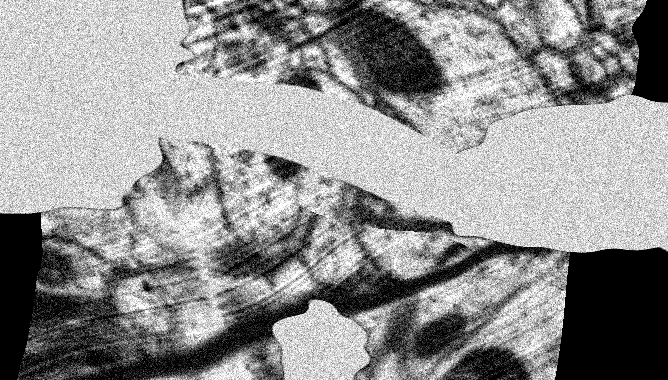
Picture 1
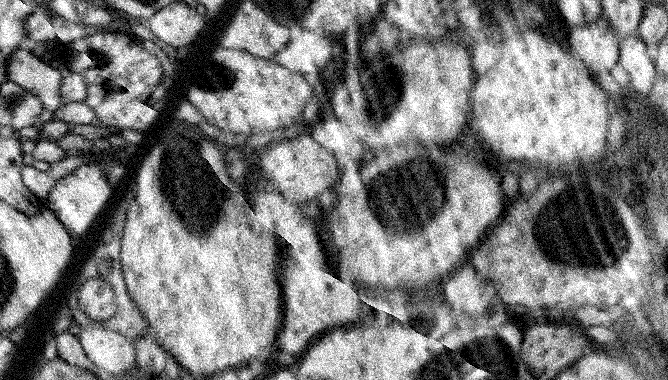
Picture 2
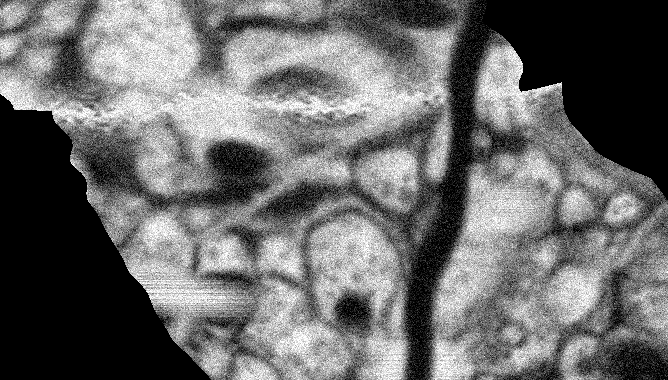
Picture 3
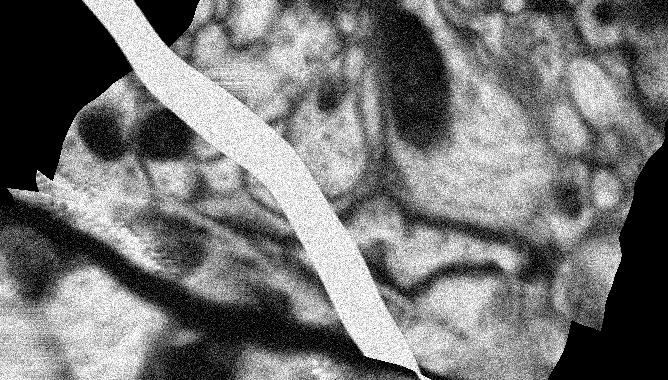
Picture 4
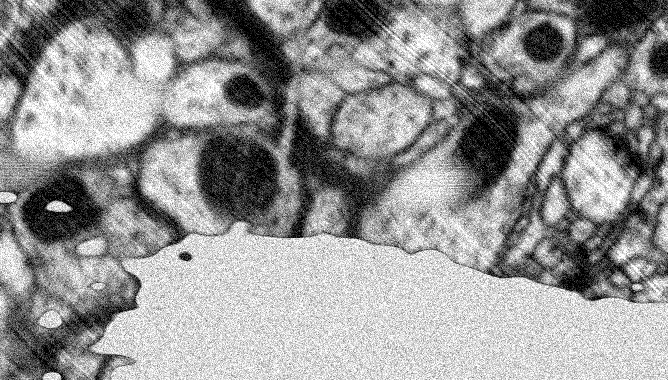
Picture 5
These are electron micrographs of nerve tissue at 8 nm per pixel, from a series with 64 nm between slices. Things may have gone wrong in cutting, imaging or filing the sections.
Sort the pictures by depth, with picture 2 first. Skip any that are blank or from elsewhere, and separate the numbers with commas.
2, 1, 3, 4, 5

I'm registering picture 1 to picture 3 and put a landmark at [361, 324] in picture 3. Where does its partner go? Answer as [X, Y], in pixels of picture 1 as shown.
[304, 79]

